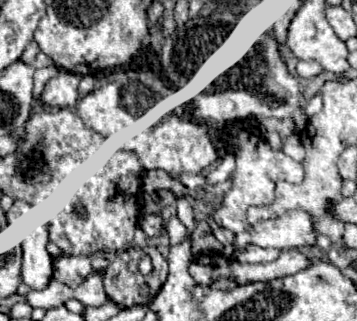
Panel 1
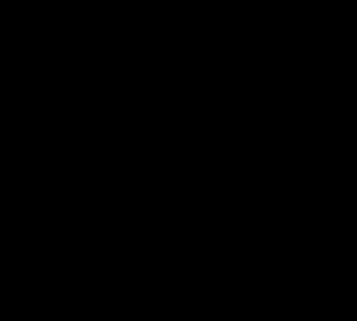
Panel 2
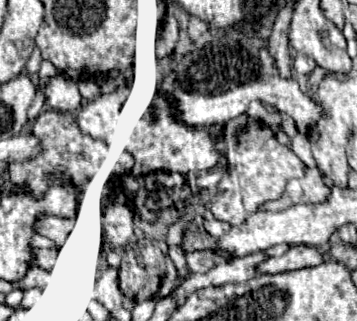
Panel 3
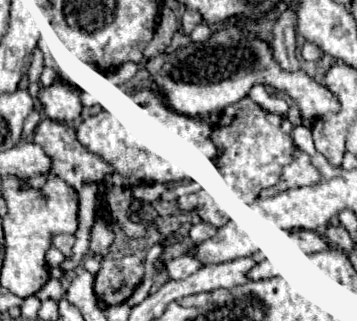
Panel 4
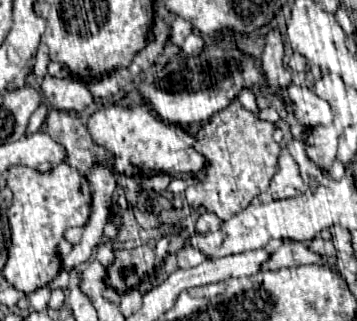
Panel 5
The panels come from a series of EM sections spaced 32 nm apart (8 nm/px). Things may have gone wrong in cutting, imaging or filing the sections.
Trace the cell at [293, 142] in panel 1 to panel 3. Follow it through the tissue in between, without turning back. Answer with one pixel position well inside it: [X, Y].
[302, 149]

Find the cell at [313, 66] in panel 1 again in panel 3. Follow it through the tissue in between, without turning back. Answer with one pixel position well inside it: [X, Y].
[305, 65]

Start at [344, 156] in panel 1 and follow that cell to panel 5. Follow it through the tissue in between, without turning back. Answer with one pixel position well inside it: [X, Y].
[349, 143]

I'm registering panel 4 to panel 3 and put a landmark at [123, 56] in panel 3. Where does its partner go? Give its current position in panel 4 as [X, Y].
[138, 51]

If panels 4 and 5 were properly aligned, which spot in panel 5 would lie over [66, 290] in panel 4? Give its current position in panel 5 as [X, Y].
[75, 281]

